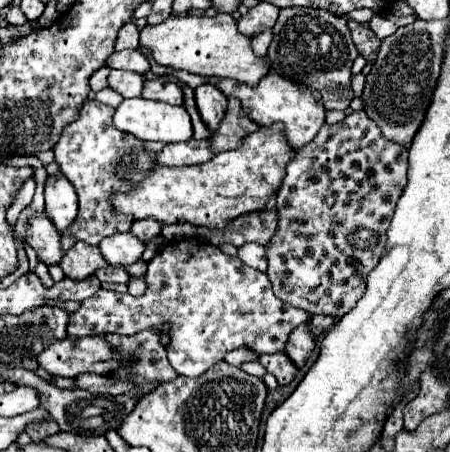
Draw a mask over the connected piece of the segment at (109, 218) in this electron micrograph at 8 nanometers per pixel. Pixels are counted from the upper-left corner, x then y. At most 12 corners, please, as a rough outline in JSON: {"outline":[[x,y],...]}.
{"outline":[[85,101],[53,147],[79,197],[61,251],[129,231],[113,211],[157,167],[113,127],[115,109]]}

